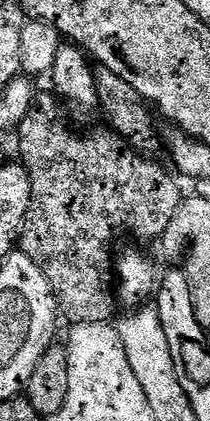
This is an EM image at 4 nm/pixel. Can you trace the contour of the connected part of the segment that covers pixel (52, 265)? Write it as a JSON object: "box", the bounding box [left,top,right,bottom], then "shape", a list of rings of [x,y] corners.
{"box":[17,92,185,325],"shape":[[[40,92],[36,96],[35,102],[31,104],[31,109],[25,115],[25,119],[19,124],[17,136],[19,136],[19,153],[21,163],[27,168],[29,175],[29,183],[31,184],[31,202],[27,208],[27,218],[23,221],[23,228],[19,234],[18,244],[21,246],[21,252],[29,259],[33,259],[33,263],[37,263],[37,267],[41,267],[41,271],[45,275],[45,279],[49,279],[49,287],[55,292],[55,302],[59,305],[60,314],[64,318],[68,317],[71,325],[80,325],[81,323],[107,323],[112,320],[115,309],[117,310],[117,297],[113,292],[113,253],[111,257],[111,244],[115,241],[115,236],[122,229],[128,229],[135,237],[140,237],[143,241],[151,241],[162,238],[163,233],[169,227],[169,223],[173,219],[175,212],[179,210],[179,204],[185,200],[185,193],[179,190],[179,185],[158,165],[157,160],[150,156],[144,156],[135,152],[126,141],[118,136],[115,132],[107,127],[95,129],[92,133],[74,133],[69,126],[63,122],[64,110],[61,108],[60,102],[57,100],[54,92]]]}

